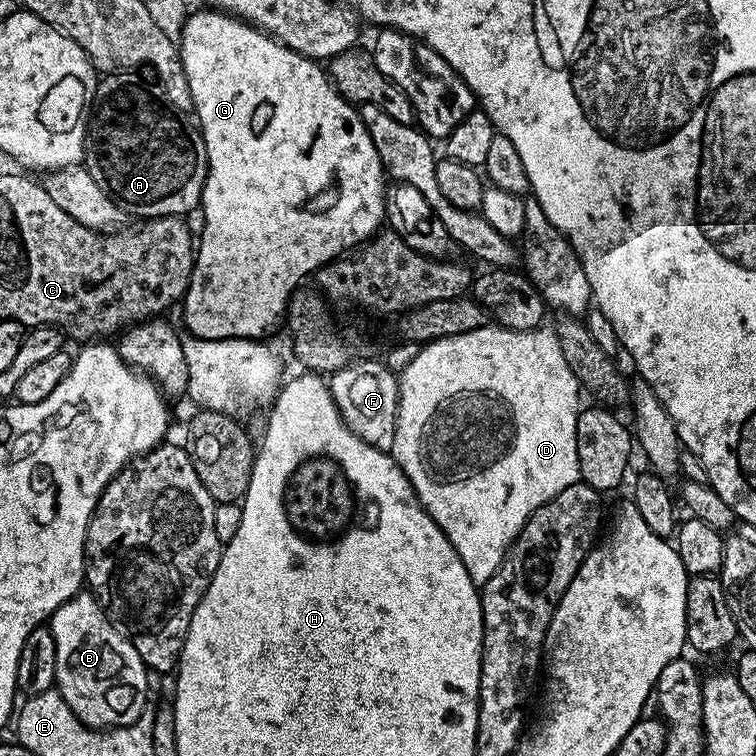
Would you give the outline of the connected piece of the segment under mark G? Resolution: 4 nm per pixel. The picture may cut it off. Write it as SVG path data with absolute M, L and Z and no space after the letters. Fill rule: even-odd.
M219 10L196 12L184 21L184 30L178 37L180 61L190 86L192 108L200 119L198 131L204 140L204 149L208 159L208 173L204 179L204 189L200 195L199 211L204 212L204 229L198 232L198 247L195 249L196 265L192 267L192 277L188 291L182 297L184 304L184 324L187 331L198 339L234 339L236 337L260 338L263 332L285 315L292 299L292 293L301 287L300 280L311 277L323 264L329 264L343 256L345 252L359 248L366 240L371 240L381 231L385 223L384 193L386 191L386 173L370 142L368 127L362 122L359 111L347 100L343 100L330 83L327 71L317 61L290 50L275 40L267 32L253 28L251 24L229 16Z

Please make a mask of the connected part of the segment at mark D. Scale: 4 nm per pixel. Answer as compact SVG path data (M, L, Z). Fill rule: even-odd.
M485 326L441 340L427 341L417 351L416 357L410 363L403 365L398 379L400 401L398 402L394 446L390 455L397 466L404 471L404 476L415 490L420 504L430 514L430 518L434 518L442 534L446 534L458 558L462 558L462 566L466 566L466 574L470 574L470 578L477 586L482 586L498 570L498 566L504 560L504 555L508 552L508 547L516 541L517 534L522 530L522 526L526 526L534 510L550 502L550 498L562 494L566 486L580 480L578 446L576 445L576 417L582 408L580 383L570 370L570 366L566 366L566 358L562 358L562 346L558 346L556 333L548 326L535 328L532 332L515 332L499 326Z

